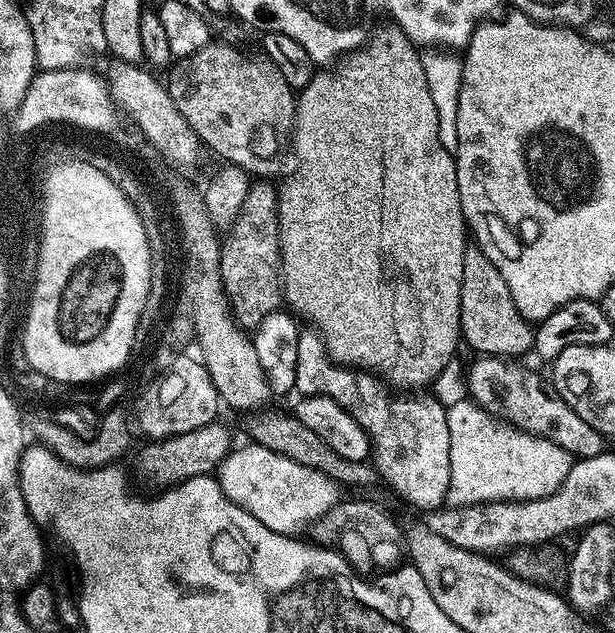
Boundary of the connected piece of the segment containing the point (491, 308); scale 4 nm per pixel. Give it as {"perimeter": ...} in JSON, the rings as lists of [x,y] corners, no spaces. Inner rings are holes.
{"perimeter":[[[477,246],[467,247],[464,254],[464,274],[460,282],[461,339],[474,354],[499,358],[522,358],[534,346],[535,325],[523,318],[508,294],[508,282],[500,278],[500,270],[488,262]]]}

